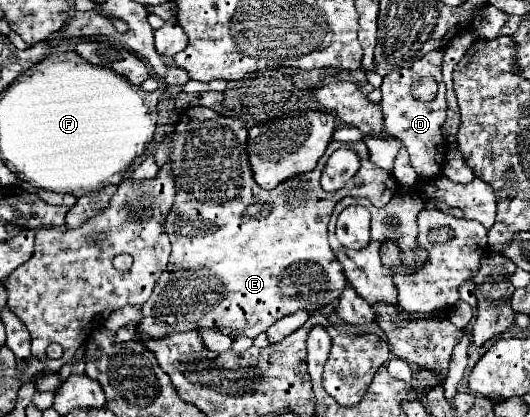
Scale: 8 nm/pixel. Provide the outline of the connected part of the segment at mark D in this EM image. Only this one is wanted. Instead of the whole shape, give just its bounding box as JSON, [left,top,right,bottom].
[381,49,447,179]

